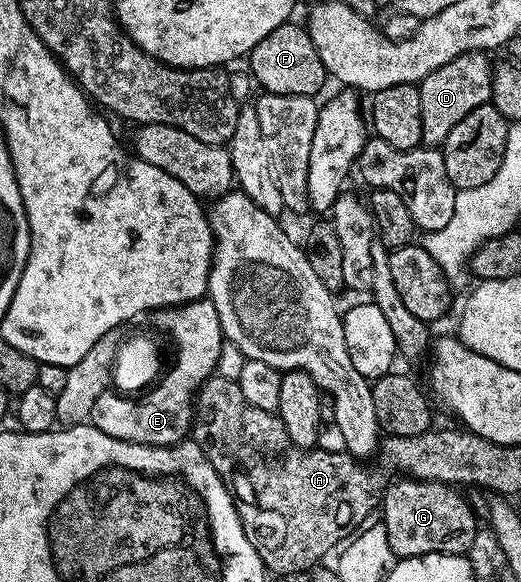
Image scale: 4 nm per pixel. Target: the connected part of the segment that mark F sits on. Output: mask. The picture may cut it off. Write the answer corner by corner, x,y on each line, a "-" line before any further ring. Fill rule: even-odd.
294,21
281,23
260,45
256,45
248,56
250,71
259,83
263,92
272,94
300,94
317,96
317,91
325,83
328,76
324,69
324,61
320,61
320,53
316,53
316,45
312,45
312,37
305,26
294,24

